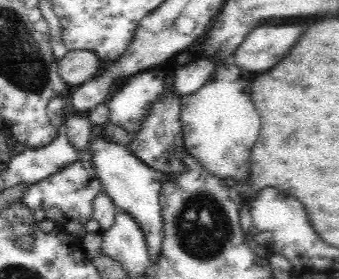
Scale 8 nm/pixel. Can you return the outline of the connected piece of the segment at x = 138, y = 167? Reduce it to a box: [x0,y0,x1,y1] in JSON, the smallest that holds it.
[89,124,167,262]

